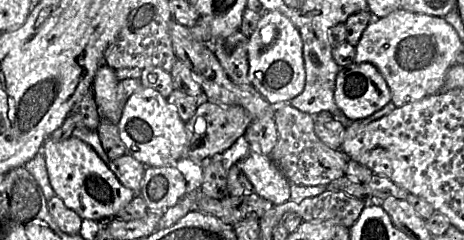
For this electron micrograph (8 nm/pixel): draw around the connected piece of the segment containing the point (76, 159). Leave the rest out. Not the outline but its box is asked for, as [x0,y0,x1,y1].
[42,136,136,222]

